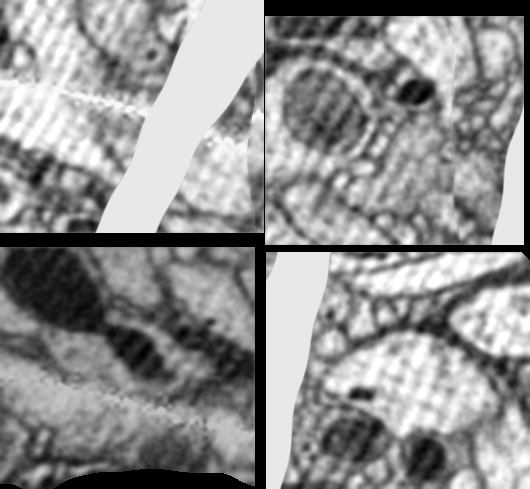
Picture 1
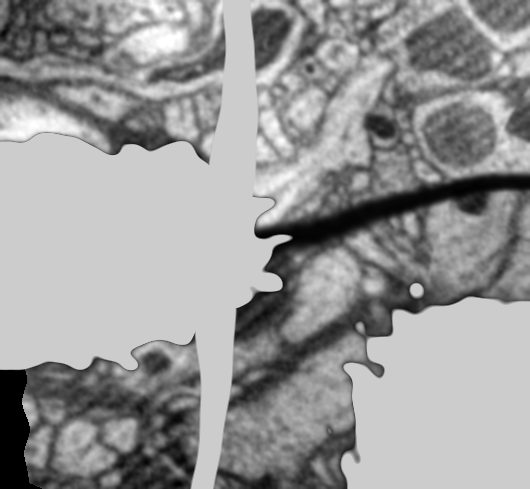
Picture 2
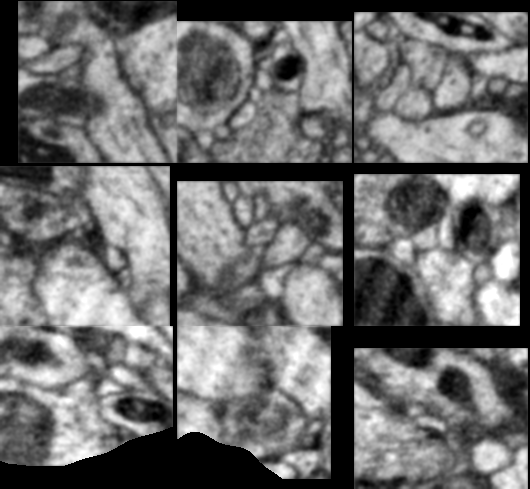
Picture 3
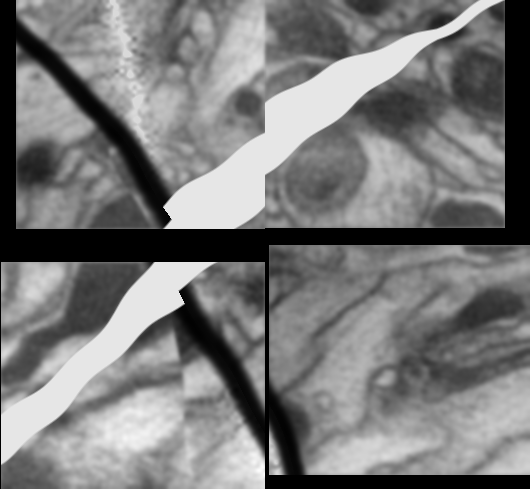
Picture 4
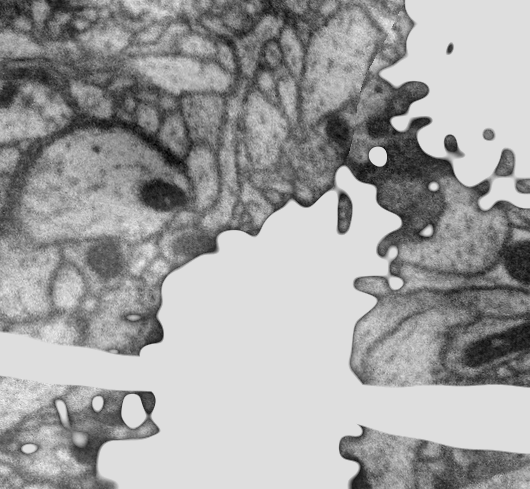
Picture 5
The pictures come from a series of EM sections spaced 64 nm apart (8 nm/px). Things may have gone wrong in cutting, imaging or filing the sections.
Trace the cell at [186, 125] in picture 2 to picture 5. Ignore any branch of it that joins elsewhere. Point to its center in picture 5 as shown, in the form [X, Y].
[172, 139]

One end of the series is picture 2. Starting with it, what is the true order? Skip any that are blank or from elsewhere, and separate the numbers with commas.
2, 3, 1, 4, 5

